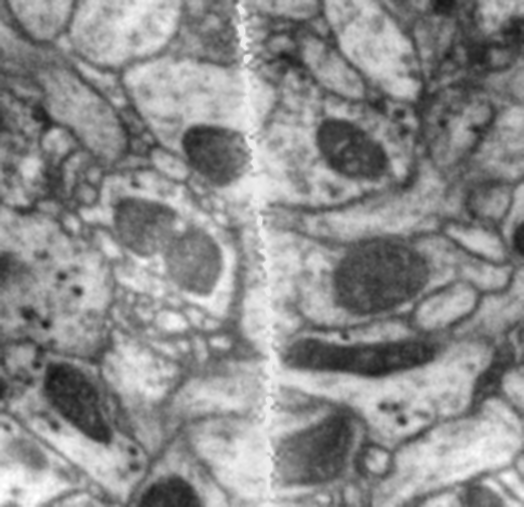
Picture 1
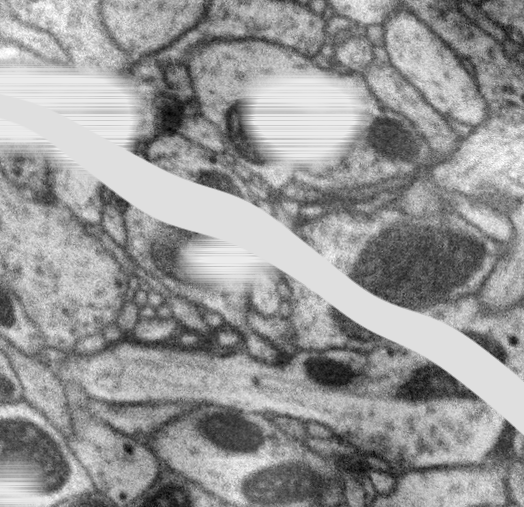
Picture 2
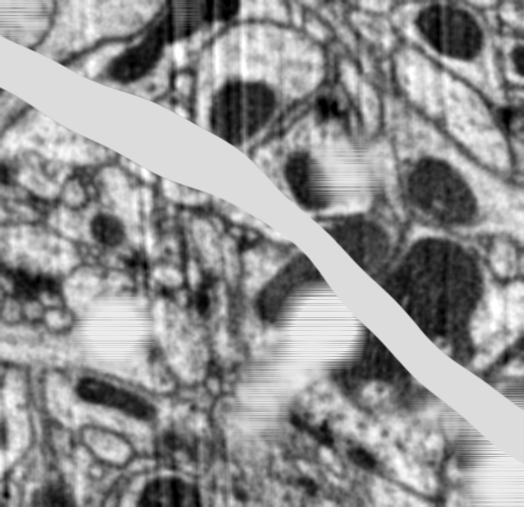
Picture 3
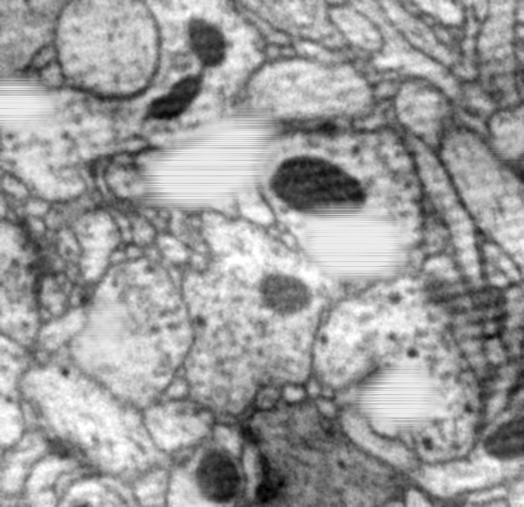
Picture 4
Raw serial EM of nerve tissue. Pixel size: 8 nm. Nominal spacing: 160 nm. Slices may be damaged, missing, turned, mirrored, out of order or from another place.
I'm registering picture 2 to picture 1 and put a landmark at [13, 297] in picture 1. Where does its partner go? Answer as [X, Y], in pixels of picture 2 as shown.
[26, 290]

